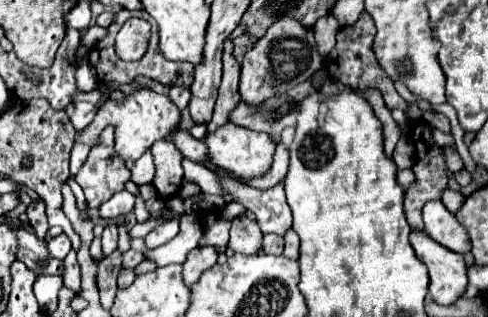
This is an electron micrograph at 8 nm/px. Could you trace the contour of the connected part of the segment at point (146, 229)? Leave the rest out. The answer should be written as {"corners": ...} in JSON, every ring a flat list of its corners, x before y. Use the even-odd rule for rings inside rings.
{"corners":[[163,217,151,218,143,223,136,223,130,230,130,236,144,238,150,231,155,229,157,225,165,221]]}

